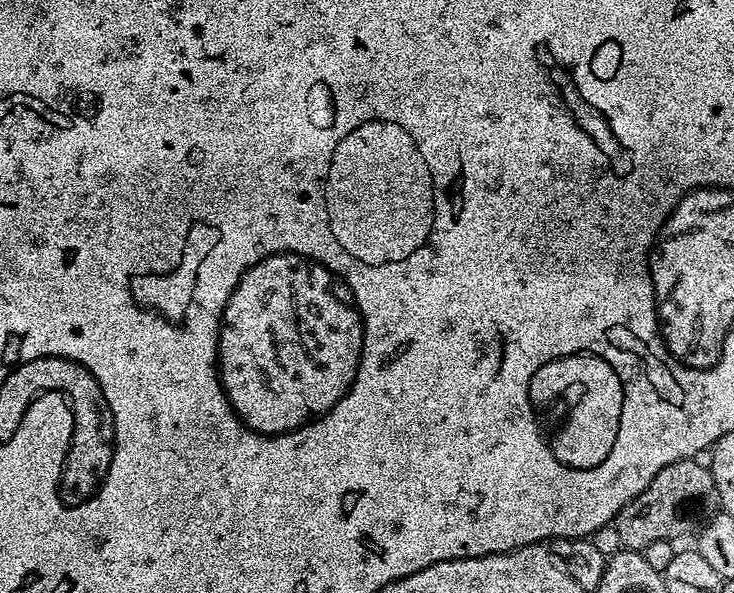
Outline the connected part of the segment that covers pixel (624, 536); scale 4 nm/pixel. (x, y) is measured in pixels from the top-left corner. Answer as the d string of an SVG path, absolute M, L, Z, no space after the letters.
M689 458L658 470L650 486L646 486L638 498L622 506L614 525L627 551L643 553L650 542L679 541L679 536L686 535L692 527L695 529L701 521L713 515L718 504L718 490L714 486L711 467L700 462L699 459Z

